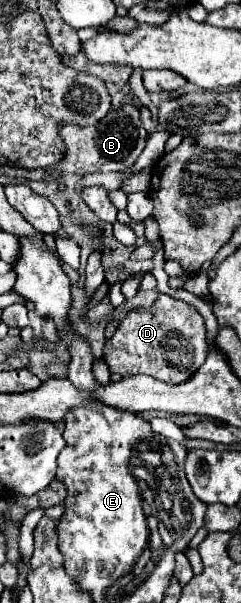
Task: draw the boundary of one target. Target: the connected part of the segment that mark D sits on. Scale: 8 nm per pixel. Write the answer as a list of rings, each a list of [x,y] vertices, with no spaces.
[[[160,295],[152,305],[148,307],[140,307],[140,309],[132,309],[122,323],[118,325],[116,333],[112,335],[112,339],[104,345],[104,361],[108,365],[108,369],[112,373],[118,373],[122,377],[130,377],[130,375],[150,375],[158,381],[166,381],[166,383],[184,383],[186,379],[190,379],[190,375],[206,361],[206,327],[204,327],[204,319],[202,315],[196,311],[196,307],[178,301],[170,295]]]

